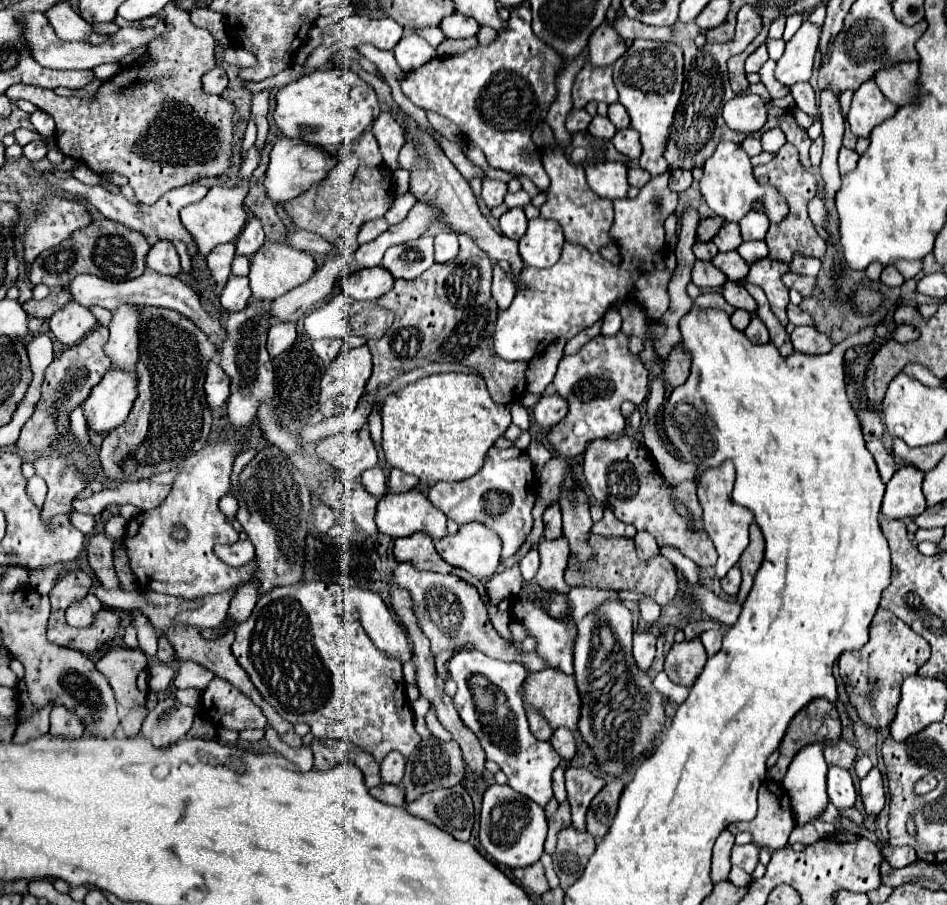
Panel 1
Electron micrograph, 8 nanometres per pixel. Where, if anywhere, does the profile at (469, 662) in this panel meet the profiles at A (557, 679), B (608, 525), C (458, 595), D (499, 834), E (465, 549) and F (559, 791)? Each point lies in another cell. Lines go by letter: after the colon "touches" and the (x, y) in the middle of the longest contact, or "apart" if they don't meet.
A: touches (521, 688)
B: apart
C: touches (501, 659)
D: touches (525, 795)
E: apart
F: touches (551, 779)

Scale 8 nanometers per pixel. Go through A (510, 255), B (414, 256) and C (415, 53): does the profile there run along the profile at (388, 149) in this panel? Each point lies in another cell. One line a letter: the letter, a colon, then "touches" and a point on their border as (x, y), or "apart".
A: touches (405, 133)
B: apart
C: apart

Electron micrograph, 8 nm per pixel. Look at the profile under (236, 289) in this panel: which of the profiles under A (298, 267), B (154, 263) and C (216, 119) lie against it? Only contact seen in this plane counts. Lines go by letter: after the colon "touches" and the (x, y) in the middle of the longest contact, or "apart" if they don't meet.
A: touches (249, 286)
B: apart
C: apart

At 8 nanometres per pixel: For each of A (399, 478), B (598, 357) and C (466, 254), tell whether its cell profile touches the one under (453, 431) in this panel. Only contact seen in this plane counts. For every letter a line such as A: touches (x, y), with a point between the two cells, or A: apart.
A: touches (407, 473)
B: apart
C: touches (490, 393)

